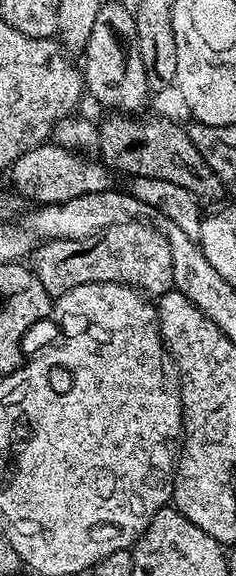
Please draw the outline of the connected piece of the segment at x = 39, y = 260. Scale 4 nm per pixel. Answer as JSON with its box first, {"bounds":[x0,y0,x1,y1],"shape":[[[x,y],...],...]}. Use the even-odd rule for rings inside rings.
{"bounds":[32,221,174,299],"shape":[[[133,221],[132,223],[120,223],[108,229],[110,235],[96,251],[90,251],[90,257],[84,257],[82,261],[68,261],[72,253],[76,253],[74,241],[45,240],[39,244],[32,253],[32,268],[36,279],[44,283],[44,291],[50,293],[51,298],[57,299],[64,296],[72,287],[84,287],[84,283],[116,283],[128,285],[131,289],[141,291],[147,298],[157,299],[163,293],[174,288],[174,268],[172,267],[172,251],[169,243],[161,237],[150,225]]]}

